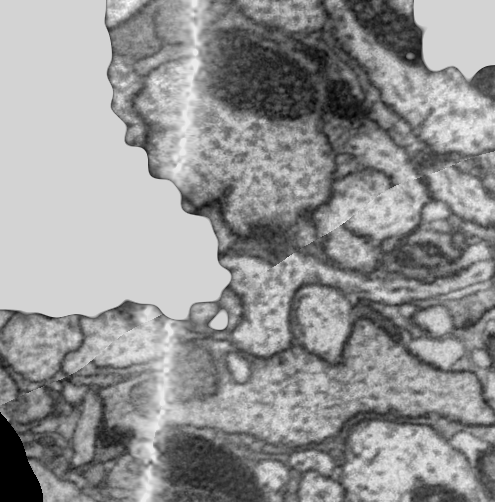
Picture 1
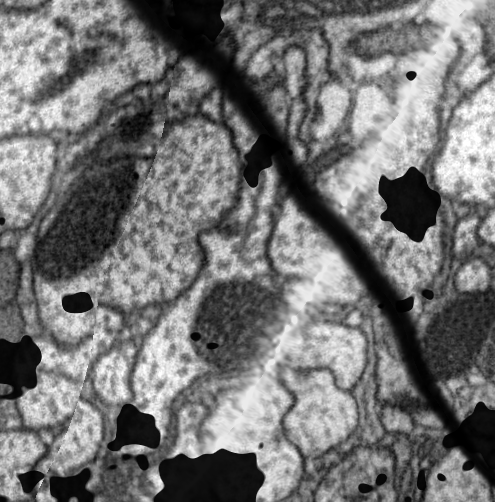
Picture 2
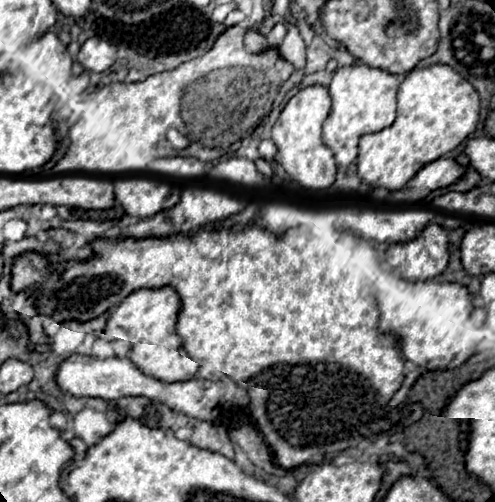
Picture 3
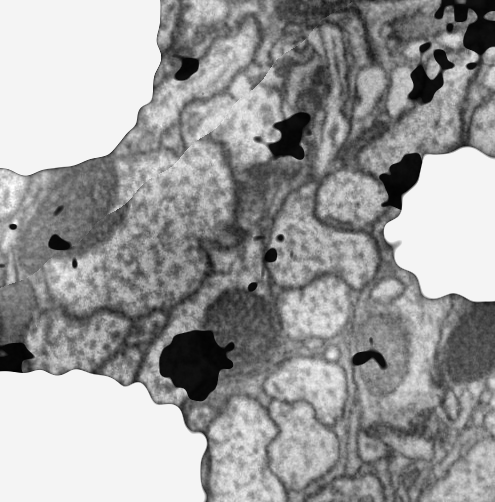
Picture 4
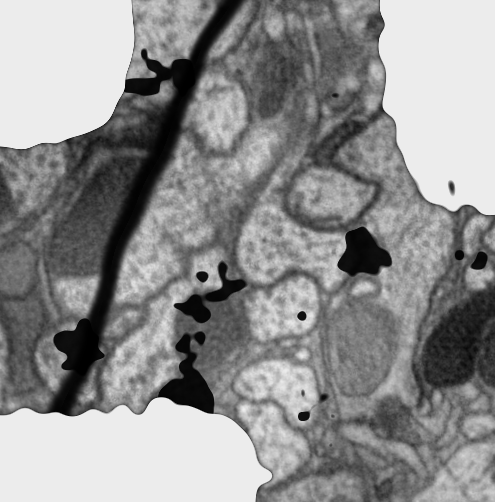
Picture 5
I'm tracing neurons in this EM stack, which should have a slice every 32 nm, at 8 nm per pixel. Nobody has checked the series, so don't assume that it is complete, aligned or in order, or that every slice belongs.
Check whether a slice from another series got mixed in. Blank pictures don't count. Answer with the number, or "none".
none

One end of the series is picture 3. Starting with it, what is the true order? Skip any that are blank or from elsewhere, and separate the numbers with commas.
3, 5, 1, 4, 2

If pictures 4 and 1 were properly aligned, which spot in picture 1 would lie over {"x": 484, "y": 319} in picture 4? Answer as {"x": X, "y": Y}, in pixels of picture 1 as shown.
{"x": 223, "y": 467}

